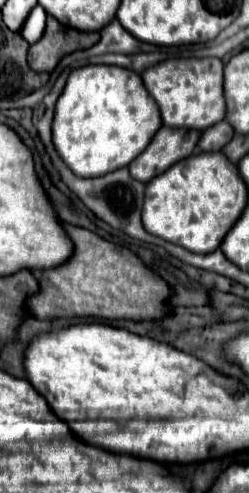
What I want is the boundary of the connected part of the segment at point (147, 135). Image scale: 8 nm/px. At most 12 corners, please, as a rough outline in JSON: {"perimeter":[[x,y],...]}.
{"perimeter":[[71,71],[53,143],[75,175],[127,167],[161,125],[139,73]]}

